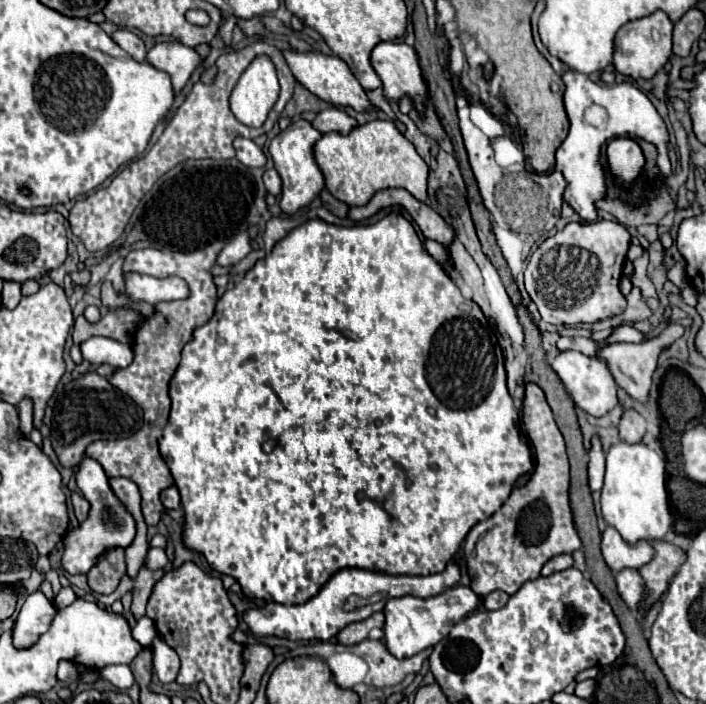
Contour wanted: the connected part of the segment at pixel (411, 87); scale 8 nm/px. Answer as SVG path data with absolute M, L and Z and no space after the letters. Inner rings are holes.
M380 41L372 49L372 67L384 83L384 95L390 101L398 101L402 95L410 95L414 107L422 109L422 101L428 93L416 51L402 43Z

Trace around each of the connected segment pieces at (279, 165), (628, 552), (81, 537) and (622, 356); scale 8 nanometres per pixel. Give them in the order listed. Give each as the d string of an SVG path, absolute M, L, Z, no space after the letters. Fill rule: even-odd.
M296 121L294 125L290 125L286 131L282 131L280 135L276 135L270 141L270 155L274 161L276 171L282 177L282 195L280 195L280 207L284 213L292 215L296 213L300 207L306 207L322 189L324 189L324 177L320 167L314 161L314 143L320 139L322 135L308 123L308 121Z
M606 527L606 531L602 533L602 555L608 563L608 567L616 573L626 567L640 569L642 565L646 565L652 559L654 551L648 541L630 545L630 543L624 543L624 539L620 537L620 533L614 527Z
M84 457L80 463L80 469L76 473L76 483L84 495L84 499L90 503L90 513L86 521L82 521L78 527L70 529L68 535L64 535L64 555L62 555L62 569L70 575L86 575L110 549L114 547L130 547L136 537L136 519L126 511L126 507L118 501L114 495L108 477L98 461Z
M670 321L670 323L666 323L666 325L662 327L662 331L660 331L654 339L650 339L650 341L644 341L644 343L638 343L638 345L634 345L634 343L608 345L608 347L600 349L598 355L608 361L608 367L610 367L610 371L612 371L616 383L618 383L622 389L626 389L628 395L632 395L634 399L646 401L648 391L650 391L650 383L652 383L652 373L654 373L654 369L656 369L656 361L658 361L660 351L662 351L666 345L674 343L678 337L682 337L682 333L684 333L684 327Z

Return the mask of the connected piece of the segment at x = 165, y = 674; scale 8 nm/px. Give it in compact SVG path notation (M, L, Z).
M156 635L152 641L152 657L154 657L154 671L156 671L158 679L162 683L172 683L178 675L180 659L178 659L176 651L172 647L168 647L168 643L164 643L164 639L160 639L160 635Z

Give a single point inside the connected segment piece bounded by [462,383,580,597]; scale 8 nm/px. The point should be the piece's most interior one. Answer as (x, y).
(504, 558)

